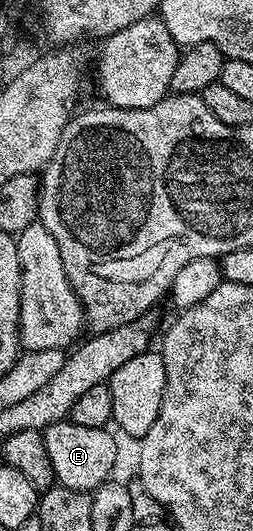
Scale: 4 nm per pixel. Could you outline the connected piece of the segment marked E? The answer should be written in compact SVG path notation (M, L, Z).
M72 419L60 420L47 426L43 435L47 446L47 456L51 458L54 481L71 490L83 490L92 494L99 485L110 479L114 475L113 467L117 464L117 440L109 431L108 427L79 426L74 424Z

